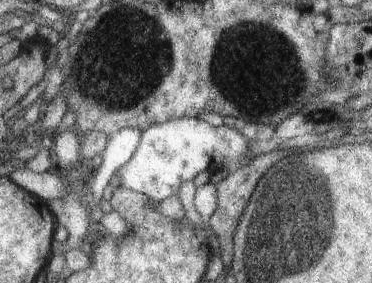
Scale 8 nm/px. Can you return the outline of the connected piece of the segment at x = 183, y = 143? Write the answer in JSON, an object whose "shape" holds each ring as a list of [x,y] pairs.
{"shape":[[[195,117],[168,120],[140,131],[136,150],[116,174],[120,176],[120,186],[160,203],[164,198],[177,196],[180,184],[192,180],[202,170],[214,172],[220,164],[231,169],[246,166],[252,160],[247,155],[249,142],[237,126],[222,124],[213,127]]]}

